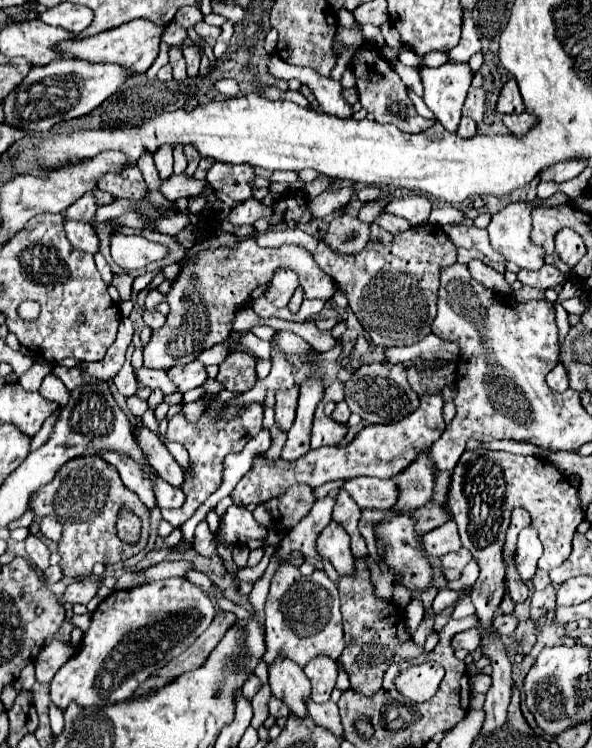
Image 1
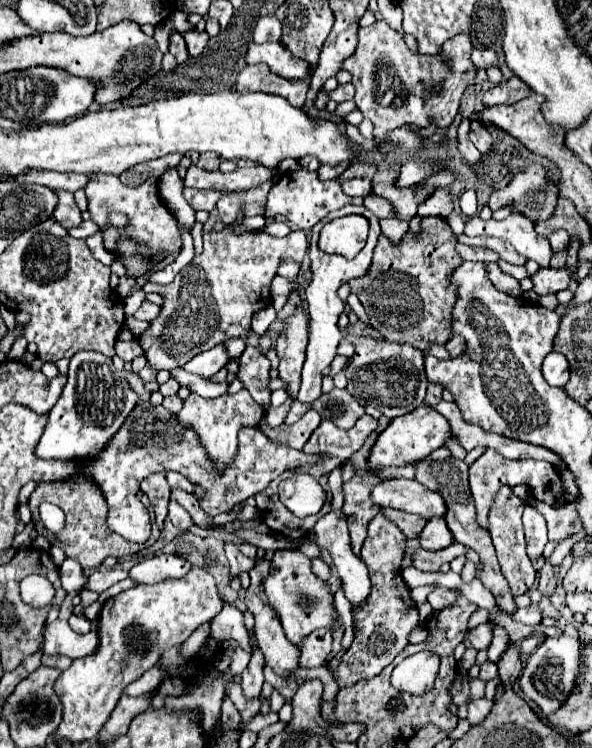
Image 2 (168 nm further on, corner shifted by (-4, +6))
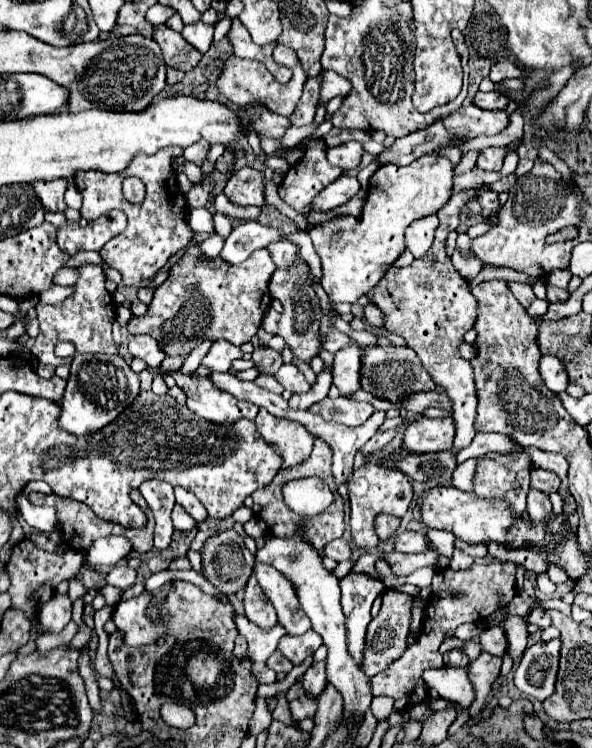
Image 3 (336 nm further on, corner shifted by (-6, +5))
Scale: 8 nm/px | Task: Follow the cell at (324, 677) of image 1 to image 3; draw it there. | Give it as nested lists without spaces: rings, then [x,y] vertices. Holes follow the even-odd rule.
[[[306,631],[302,635],[284,635],[278,643],[278,651],[290,659],[292,665],[302,663],[308,655],[312,655],[322,645],[322,639],[316,631]]]

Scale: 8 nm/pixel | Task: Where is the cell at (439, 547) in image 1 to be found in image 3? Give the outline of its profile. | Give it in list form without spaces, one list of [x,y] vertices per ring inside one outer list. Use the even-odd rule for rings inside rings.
[[[404,531],[404,533],[398,533],[394,537],[394,551],[418,553],[418,551],[426,551],[426,549],[428,549],[428,543],[426,543],[426,535],[424,533]]]

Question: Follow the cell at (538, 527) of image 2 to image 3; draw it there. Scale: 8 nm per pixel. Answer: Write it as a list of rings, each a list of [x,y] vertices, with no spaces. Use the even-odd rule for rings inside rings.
[[[538,489],[528,491],[528,515],[532,521],[544,521],[552,511],[552,503],[546,493]]]

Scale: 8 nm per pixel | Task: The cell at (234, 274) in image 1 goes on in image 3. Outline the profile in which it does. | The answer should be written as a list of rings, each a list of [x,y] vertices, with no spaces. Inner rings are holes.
[[[198,245],[188,247],[182,259],[172,265],[170,277],[156,289],[146,315],[132,317],[126,325],[132,335],[146,333],[158,339],[166,355],[188,355],[204,339],[248,343],[258,333],[272,303],[268,281],[274,273],[274,261],[266,249],[254,251],[240,265],[226,263],[220,257],[198,261],[198,255],[202,255]]]

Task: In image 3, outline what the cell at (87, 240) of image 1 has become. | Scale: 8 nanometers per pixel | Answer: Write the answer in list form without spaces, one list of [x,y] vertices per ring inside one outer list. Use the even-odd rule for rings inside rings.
[[[54,179],[54,181],[34,181],[32,187],[38,195],[38,199],[42,201],[44,207],[48,207],[48,211],[64,211],[66,203],[64,203],[64,191],[66,191],[66,179]]]

